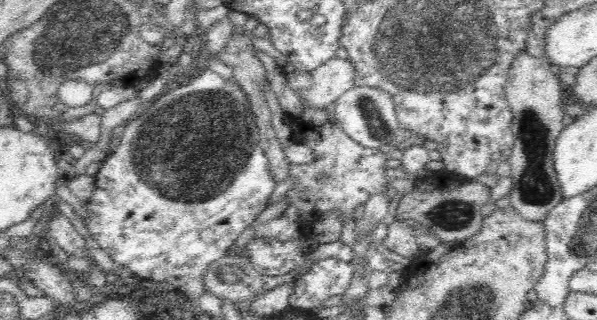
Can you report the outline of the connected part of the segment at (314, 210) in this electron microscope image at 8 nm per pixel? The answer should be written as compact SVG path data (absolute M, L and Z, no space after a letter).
M304 104L303 113L299 116L284 113L284 120L292 126L293 142L306 145L317 156L306 164L289 165L289 175L297 182L287 192L286 201L290 204L282 213L282 216L302 228L302 235L306 238L312 236L312 228L323 215L340 211L345 217L351 217L357 206L365 205L376 194L390 191L387 170L384 168L388 154L352 140L333 119L330 107L314 108Z

